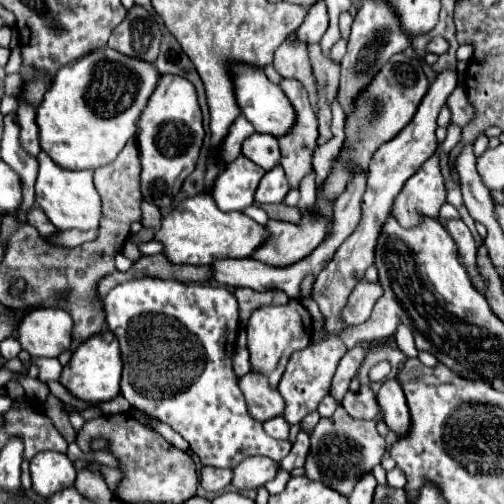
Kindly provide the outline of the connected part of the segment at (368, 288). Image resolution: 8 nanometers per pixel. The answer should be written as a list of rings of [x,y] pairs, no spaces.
[[[360,280],[356,284],[356,288],[352,290],[348,304],[342,312],[342,318],[348,326],[356,326],[362,324],[370,318],[372,308],[376,304],[376,300],[382,294],[382,286],[378,282],[368,282],[368,280]]]

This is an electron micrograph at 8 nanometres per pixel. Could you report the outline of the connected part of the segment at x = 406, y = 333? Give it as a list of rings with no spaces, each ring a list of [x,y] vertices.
[[[404,324],[398,326],[395,340],[399,349],[406,355],[407,358],[417,357],[419,351],[416,348],[412,330]]]

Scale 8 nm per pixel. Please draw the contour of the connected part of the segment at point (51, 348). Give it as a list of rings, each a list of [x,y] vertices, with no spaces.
[[[62,308],[30,310],[18,324],[18,342],[31,357],[57,357],[72,344],[72,316]]]

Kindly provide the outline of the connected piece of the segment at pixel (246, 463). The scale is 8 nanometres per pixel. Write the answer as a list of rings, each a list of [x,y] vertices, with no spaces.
[[[250,456],[232,470],[232,486],[236,490],[256,490],[276,476],[276,464],[264,456]]]

